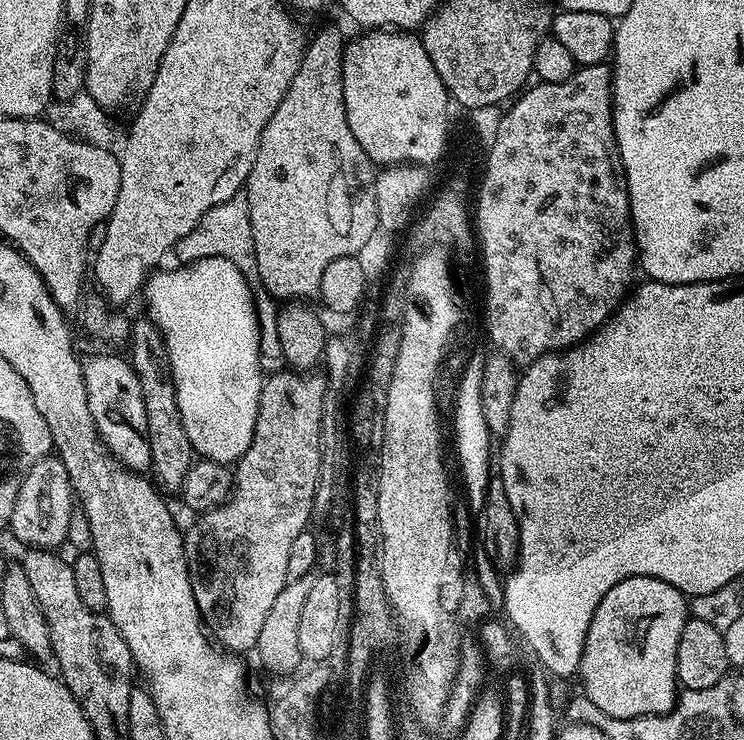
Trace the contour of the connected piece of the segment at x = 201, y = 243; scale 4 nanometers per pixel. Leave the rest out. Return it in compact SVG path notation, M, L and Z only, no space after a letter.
M237 194L226 202L211 208L208 213L176 244L175 255L181 256L181 261L191 262L201 260L207 256L221 256L234 266L246 278L249 290L252 291L252 301L256 307L256 321L260 327L260 354L265 361L281 359L280 343L278 342L278 322L276 313L278 311L277 301L266 290L262 284L262 278L258 272L258 262L254 254L254 234L250 230L250 210L248 209L247 195Z

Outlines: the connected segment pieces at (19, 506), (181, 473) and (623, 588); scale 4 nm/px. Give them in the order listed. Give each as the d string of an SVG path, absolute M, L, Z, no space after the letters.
M59 455L44 456L24 476L22 486L18 490L18 498L14 502L14 514L10 529L29 549L42 548L45 550L59 549L59 544L68 536L68 527L72 524L72 504L74 508L74 493L72 479L66 474L66 466L61 462Z
M143 319L137 324L133 323L130 328L130 345L132 344L130 363L140 379L142 402L146 402L146 426L152 459L150 472L155 483L165 493L179 493L183 489L186 474L193 466L194 449L190 438L186 438L186 430L182 426L176 387L172 381L172 373L168 370L168 361L164 351L164 338L151 319Z
M635 576L618 582L598 604L594 618L588 624L588 637L582 650L578 679L582 682L583 695L598 710L615 720L629 720L640 716L661 716L676 704L678 681L676 655L682 626L685 624L687 597L674 586L661 579Z

